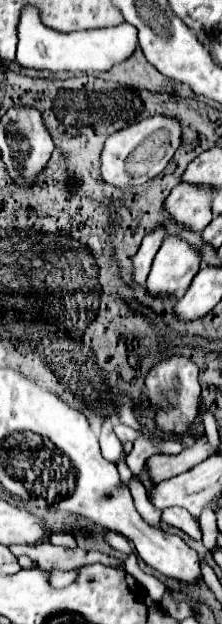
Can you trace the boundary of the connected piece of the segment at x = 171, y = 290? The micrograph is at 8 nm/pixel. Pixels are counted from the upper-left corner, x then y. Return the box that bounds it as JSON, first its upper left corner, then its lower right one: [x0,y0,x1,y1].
[146,236,202,294]

